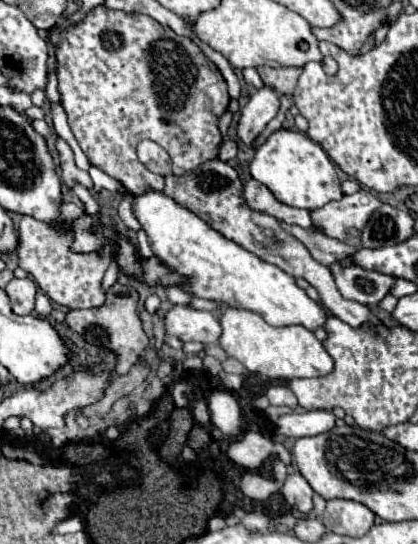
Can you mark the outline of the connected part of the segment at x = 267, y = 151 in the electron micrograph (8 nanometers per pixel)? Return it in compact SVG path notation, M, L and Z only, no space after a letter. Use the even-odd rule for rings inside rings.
M286 128L274 132L256 150L254 160L250 162L250 174L266 188L270 188L276 200L282 200L282 204L290 204L294 208L314 210L326 206L332 200L342 198L340 180L336 176L334 164L330 162L328 154L320 148L320 144L316 144L302 132L294 132Z

